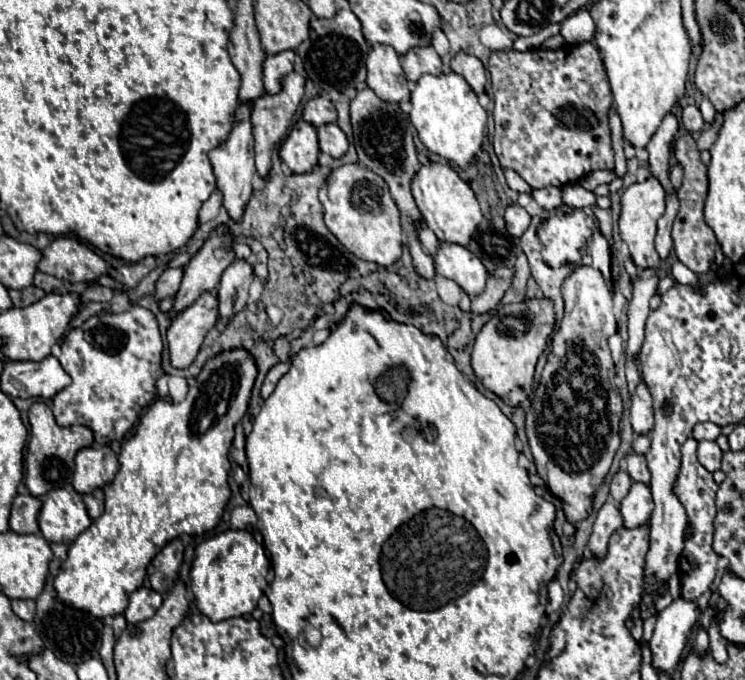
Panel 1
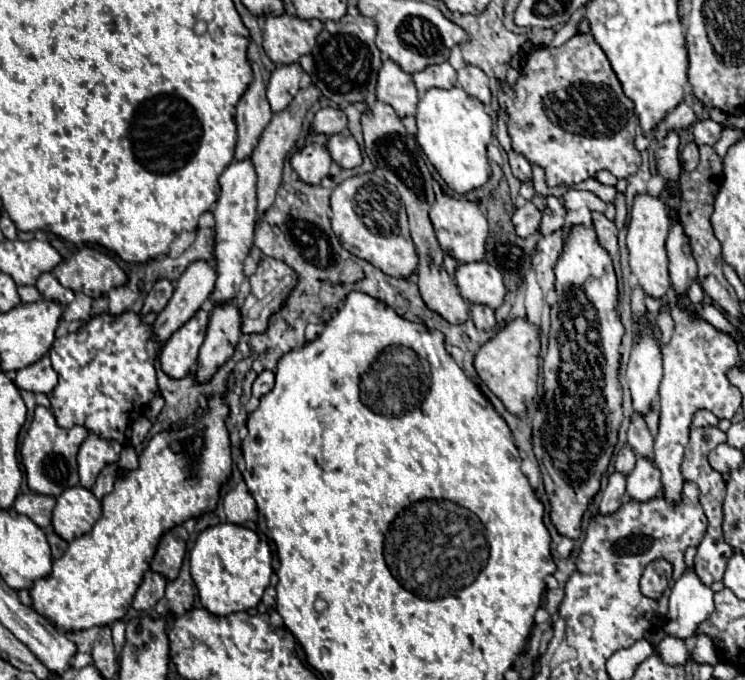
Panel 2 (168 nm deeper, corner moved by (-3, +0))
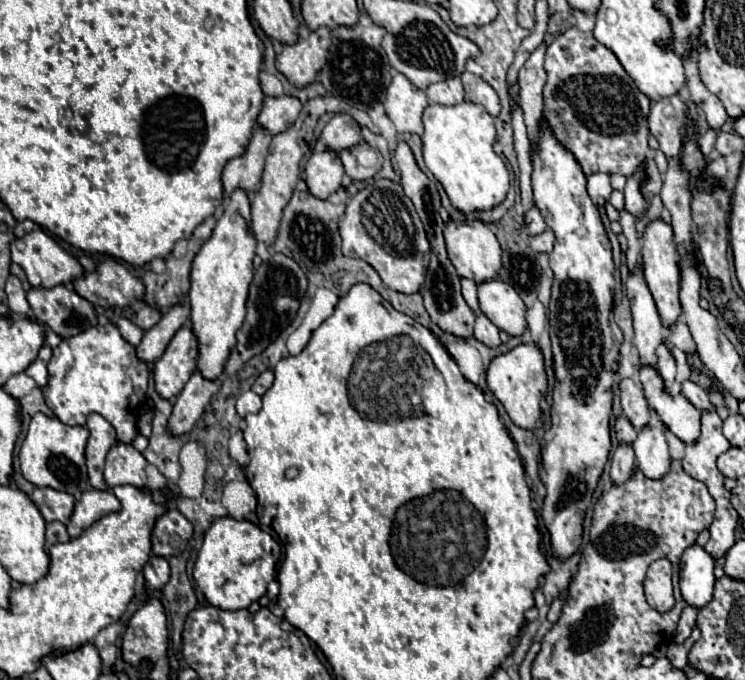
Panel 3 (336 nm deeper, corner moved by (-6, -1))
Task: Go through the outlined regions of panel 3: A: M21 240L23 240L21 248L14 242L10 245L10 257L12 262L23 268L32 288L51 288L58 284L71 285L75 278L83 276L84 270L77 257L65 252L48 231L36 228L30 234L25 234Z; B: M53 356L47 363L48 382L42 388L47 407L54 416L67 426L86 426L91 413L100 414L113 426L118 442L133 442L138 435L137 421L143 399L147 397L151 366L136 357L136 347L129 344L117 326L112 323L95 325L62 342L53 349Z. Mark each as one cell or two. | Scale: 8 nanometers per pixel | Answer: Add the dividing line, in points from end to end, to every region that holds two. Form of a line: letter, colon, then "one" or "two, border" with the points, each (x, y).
A: one
B: one

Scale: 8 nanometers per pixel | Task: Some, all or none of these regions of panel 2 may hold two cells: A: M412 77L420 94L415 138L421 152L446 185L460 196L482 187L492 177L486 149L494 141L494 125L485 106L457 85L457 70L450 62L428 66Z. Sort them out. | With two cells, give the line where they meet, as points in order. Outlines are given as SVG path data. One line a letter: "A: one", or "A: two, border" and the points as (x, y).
A: two, border (456, 83), (454, 86), (446, 89), (432, 87), (420, 95)

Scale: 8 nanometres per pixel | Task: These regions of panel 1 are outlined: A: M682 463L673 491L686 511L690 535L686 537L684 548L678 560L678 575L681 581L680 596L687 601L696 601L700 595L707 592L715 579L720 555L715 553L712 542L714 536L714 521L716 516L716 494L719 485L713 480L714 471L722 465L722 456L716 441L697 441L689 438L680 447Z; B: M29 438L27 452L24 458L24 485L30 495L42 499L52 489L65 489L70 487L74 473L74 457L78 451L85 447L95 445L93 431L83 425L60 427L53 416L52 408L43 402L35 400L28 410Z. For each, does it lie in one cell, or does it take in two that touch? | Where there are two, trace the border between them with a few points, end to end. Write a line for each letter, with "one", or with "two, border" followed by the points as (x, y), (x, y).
A: two, border (698, 441), (695, 449), (696, 458), (712, 473)
B: one

